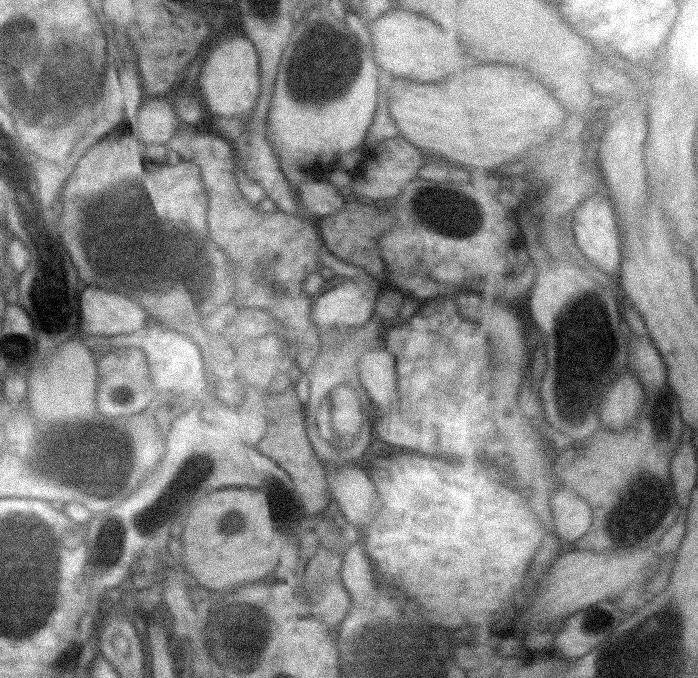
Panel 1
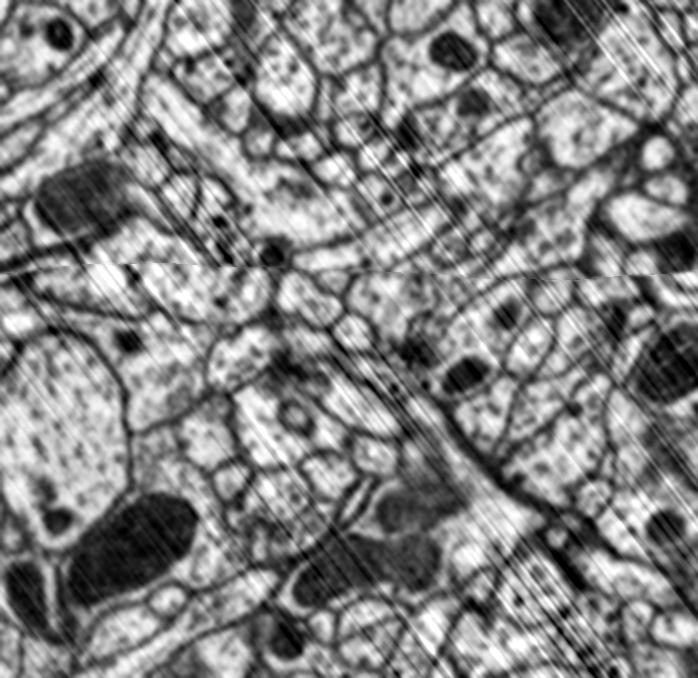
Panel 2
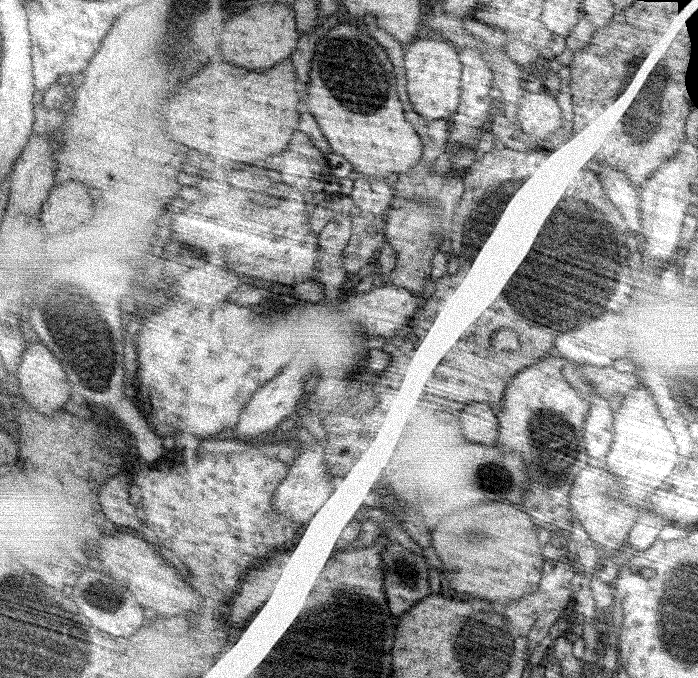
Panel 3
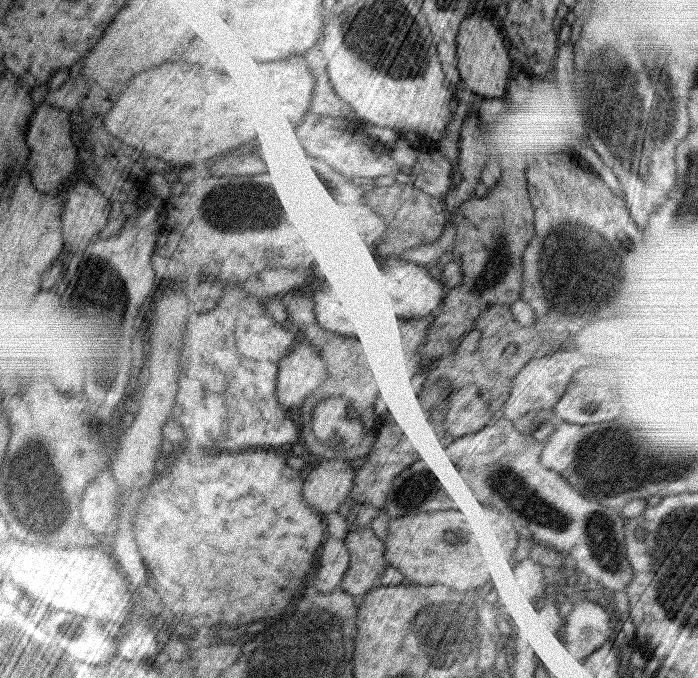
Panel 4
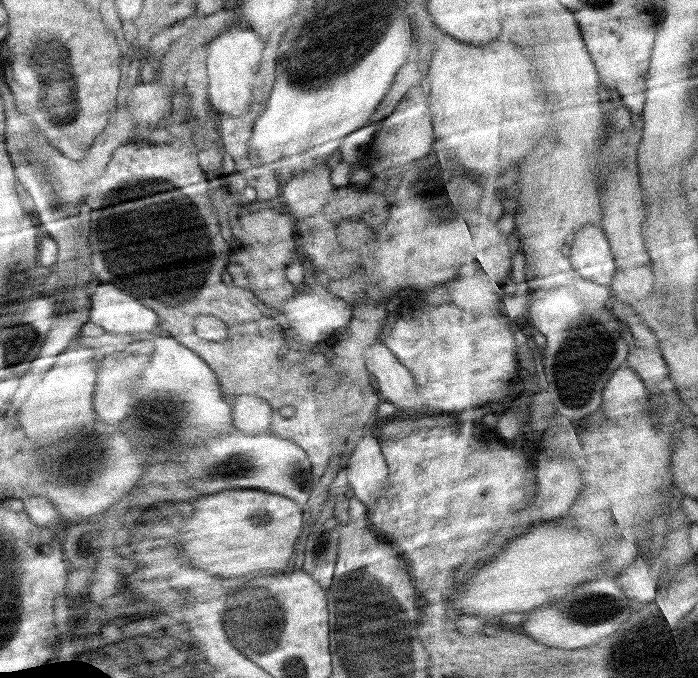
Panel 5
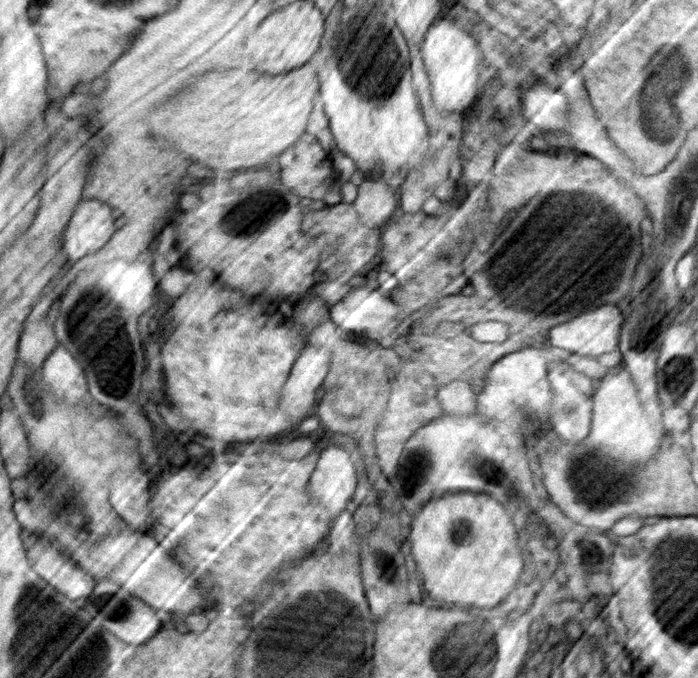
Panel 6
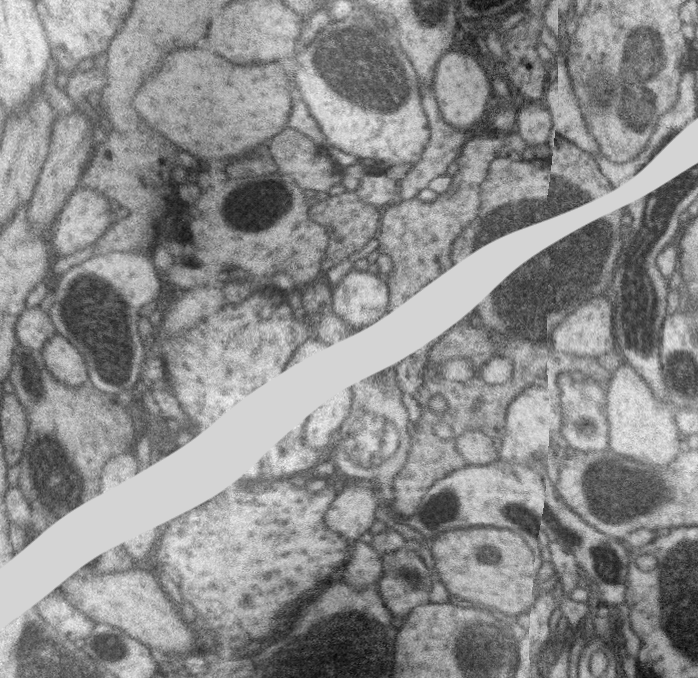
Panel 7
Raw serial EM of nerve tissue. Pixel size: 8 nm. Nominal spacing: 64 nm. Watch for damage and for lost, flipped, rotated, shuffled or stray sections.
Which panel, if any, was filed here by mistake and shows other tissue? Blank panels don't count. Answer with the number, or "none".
2

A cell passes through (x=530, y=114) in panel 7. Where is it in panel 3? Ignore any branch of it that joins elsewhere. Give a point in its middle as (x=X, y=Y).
(x=540, y=118)

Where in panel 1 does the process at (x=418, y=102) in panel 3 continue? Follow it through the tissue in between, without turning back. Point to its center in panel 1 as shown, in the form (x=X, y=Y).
(x=229, y=82)

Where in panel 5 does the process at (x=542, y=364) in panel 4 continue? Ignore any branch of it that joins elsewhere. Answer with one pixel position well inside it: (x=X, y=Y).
(x=176, y=396)

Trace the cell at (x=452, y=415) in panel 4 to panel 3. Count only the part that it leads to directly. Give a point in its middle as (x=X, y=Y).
(x=480, y=422)

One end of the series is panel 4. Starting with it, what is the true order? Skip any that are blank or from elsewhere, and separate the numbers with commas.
4, 1, 7, 6, 5, 3

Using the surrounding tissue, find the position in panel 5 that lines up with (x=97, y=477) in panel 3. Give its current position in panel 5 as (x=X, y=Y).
(x=572, y=463)

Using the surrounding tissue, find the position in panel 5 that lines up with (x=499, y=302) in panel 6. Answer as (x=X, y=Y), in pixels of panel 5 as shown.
(x=202, y=291)

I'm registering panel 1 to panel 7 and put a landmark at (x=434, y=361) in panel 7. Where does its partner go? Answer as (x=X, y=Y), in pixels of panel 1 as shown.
(x=283, y=338)

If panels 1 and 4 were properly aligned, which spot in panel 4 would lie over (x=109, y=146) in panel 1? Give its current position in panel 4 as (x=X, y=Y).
(x=591, y=181)

